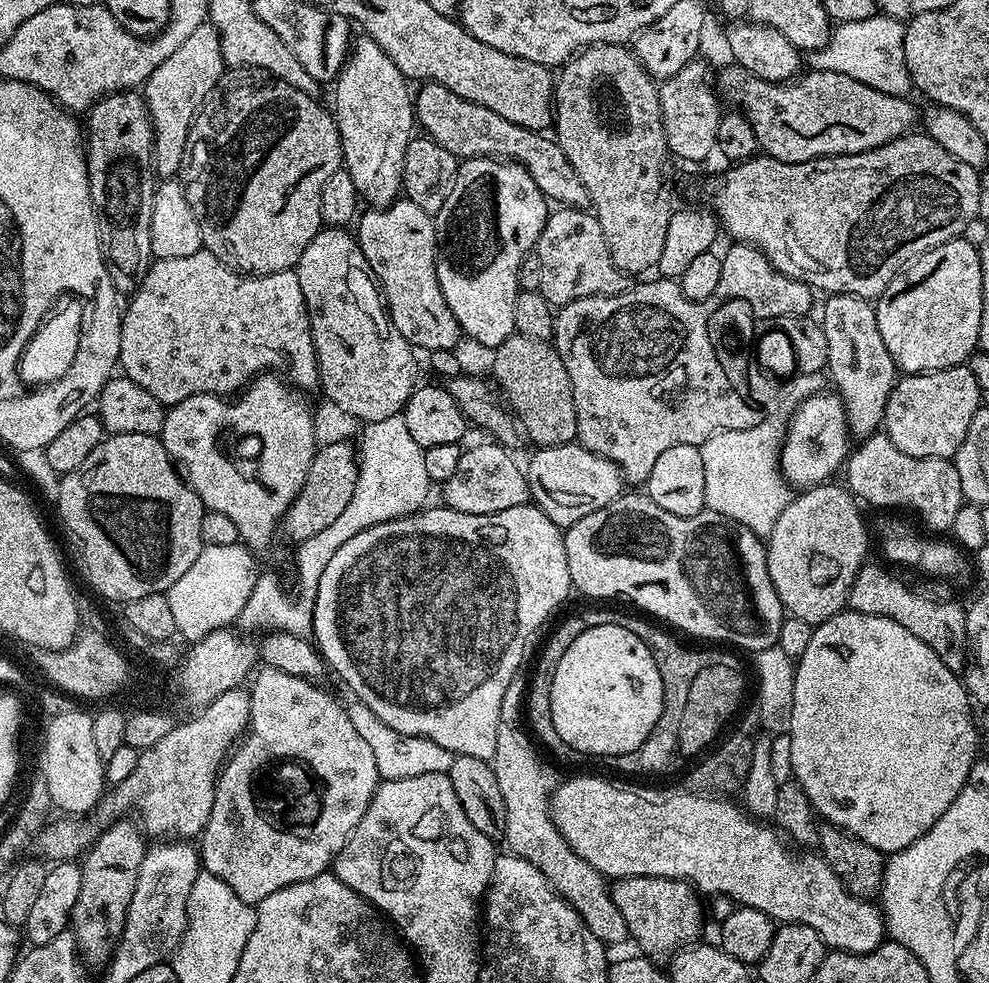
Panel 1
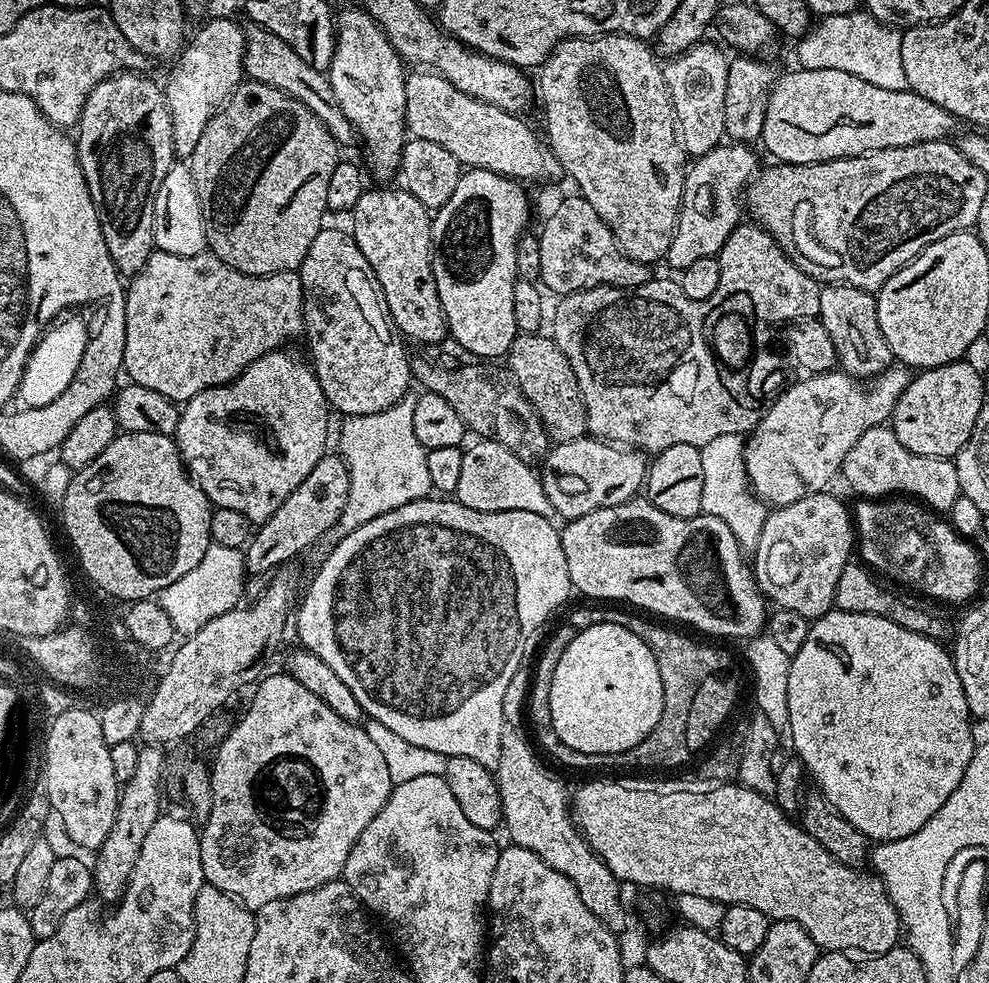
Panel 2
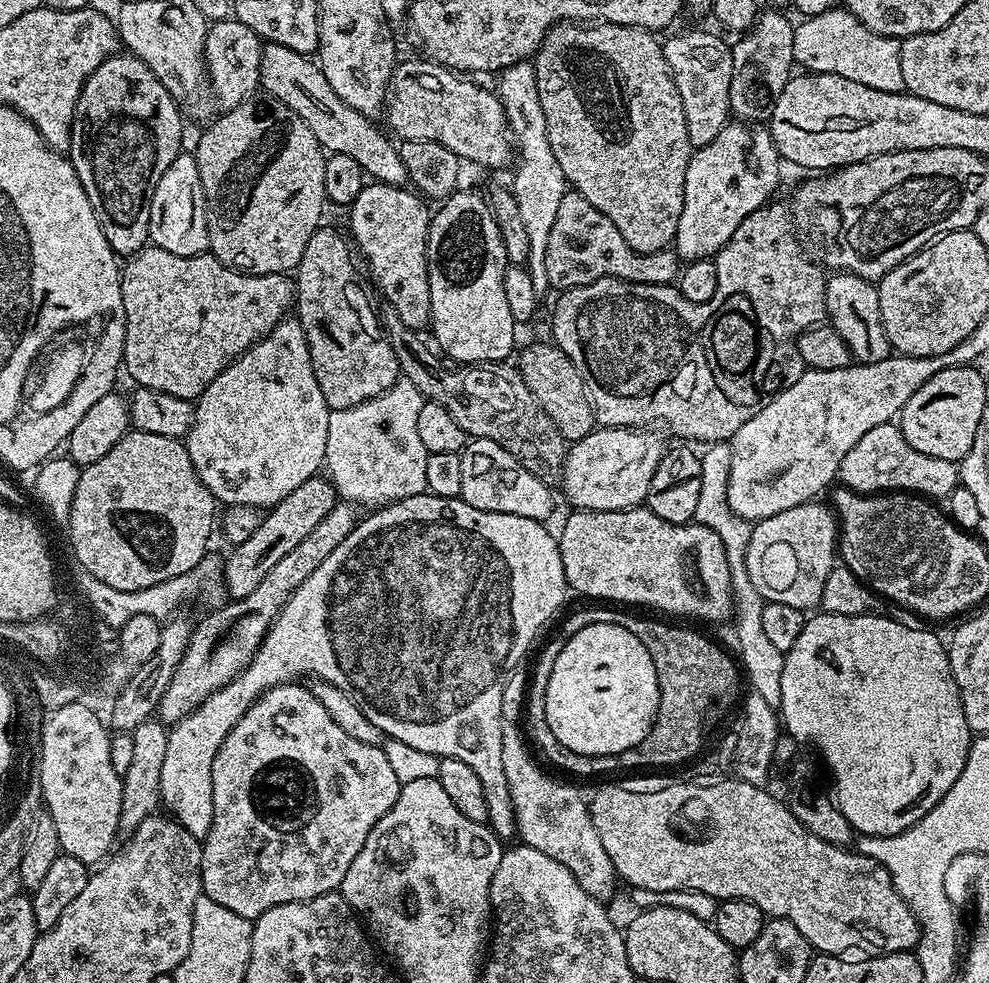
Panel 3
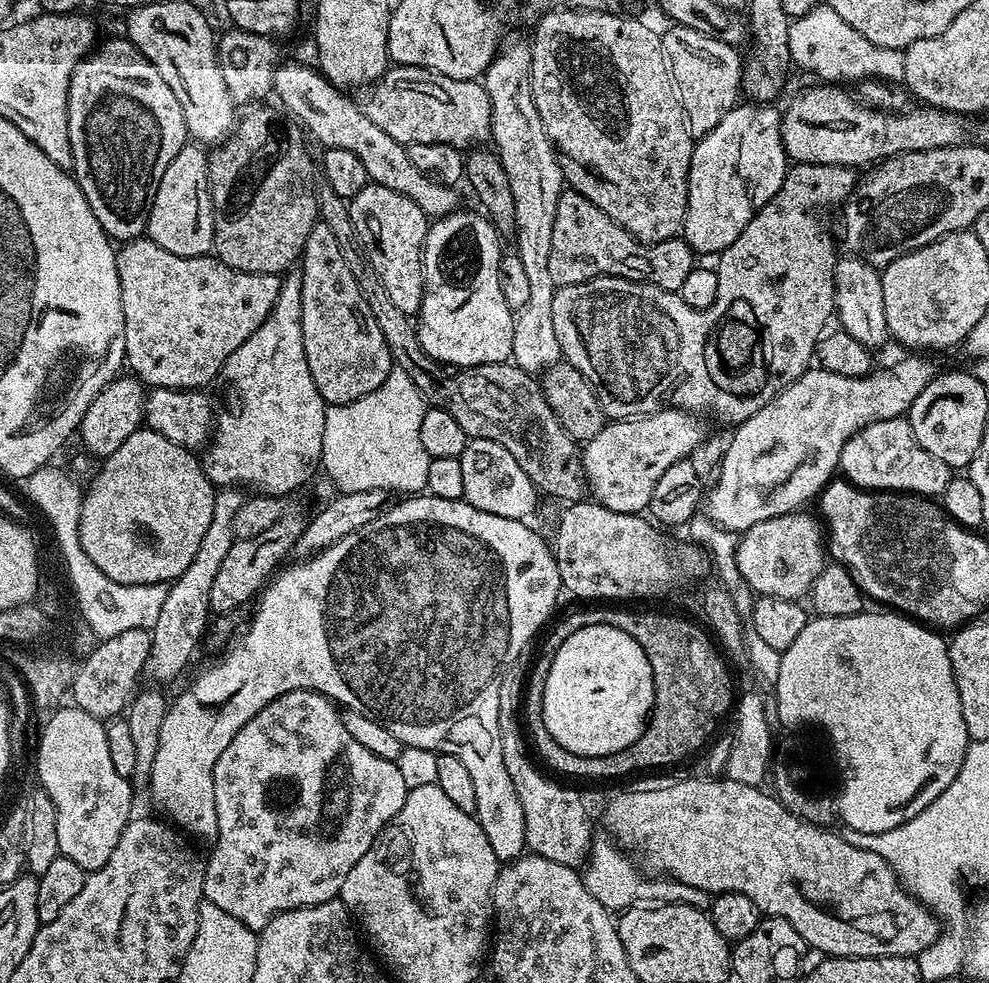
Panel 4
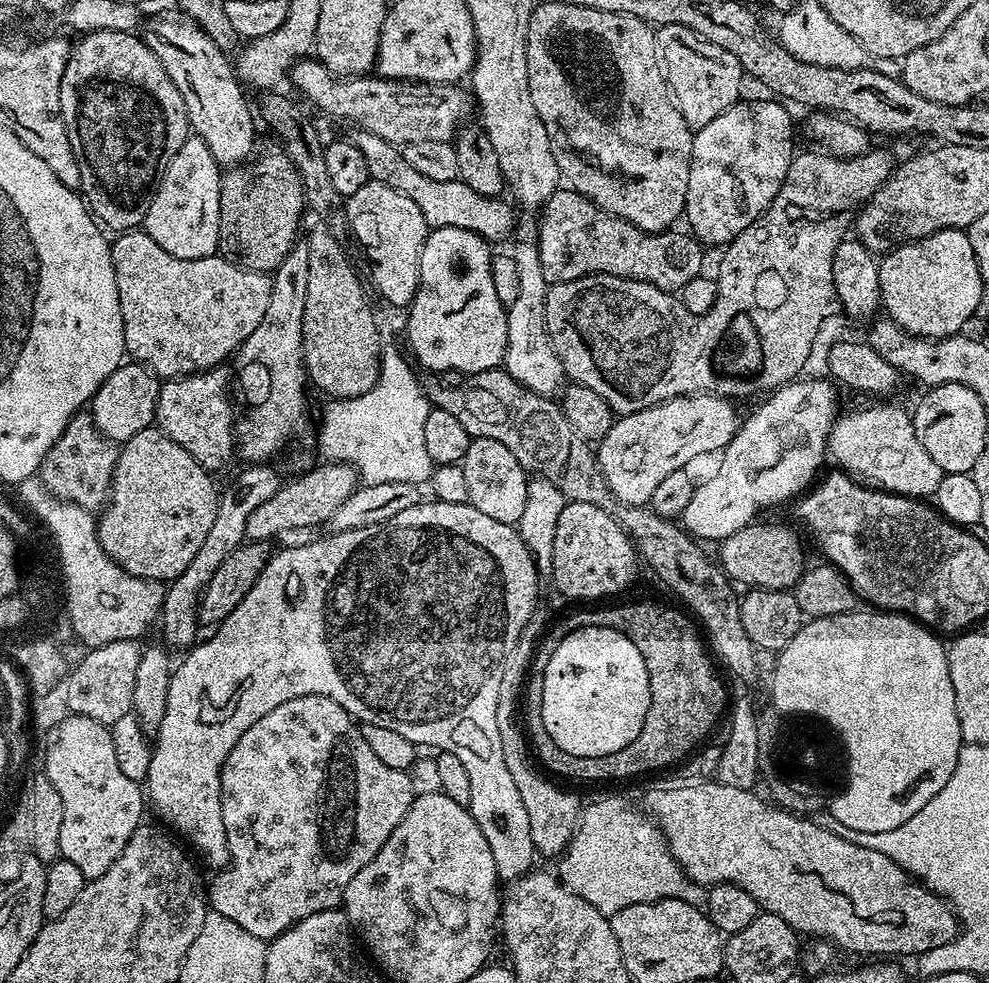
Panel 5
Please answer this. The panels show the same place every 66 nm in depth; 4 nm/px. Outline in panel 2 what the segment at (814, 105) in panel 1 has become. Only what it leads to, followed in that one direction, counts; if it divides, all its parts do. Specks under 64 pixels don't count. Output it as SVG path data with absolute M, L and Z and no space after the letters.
M797 67L796 72L788 72L779 77L768 93L768 105L766 106L766 120L762 126L760 140L764 148L773 157L773 161L781 164L821 164L827 160L841 160L851 156L865 156L867 152L886 150L894 146L914 146L918 142L934 142L935 140L948 140L951 132L958 127L955 116L951 116L942 106L934 106L934 102L926 102L917 92L911 90L882 90L882 86L873 86L870 82L858 78L858 74L846 74L846 70L810 70Z

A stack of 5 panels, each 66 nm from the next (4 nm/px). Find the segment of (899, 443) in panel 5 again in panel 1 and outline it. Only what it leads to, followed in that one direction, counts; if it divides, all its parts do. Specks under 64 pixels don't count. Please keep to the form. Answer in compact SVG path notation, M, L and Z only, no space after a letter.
M877 434L857 443L847 457L846 472L847 468L846 487L857 501L880 508L876 510L903 510L932 534L951 530L954 517L966 503L962 482L958 482L958 470L951 459L914 458L910 454L902 454L886 434Z

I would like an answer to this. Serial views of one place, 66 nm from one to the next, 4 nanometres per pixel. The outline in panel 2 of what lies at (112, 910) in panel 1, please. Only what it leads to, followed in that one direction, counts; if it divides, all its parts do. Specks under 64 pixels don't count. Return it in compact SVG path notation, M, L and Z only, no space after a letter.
M144 744L138 754L138 766L134 774L120 790L118 810L114 814L114 826L110 826L110 834L106 834L106 842L95 853L97 864L92 868L92 882L95 895L101 901L119 901L128 886L128 879L134 870L134 862L138 862L142 841L145 840L150 826L162 815L160 808L160 783L164 780L164 752L158 744Z

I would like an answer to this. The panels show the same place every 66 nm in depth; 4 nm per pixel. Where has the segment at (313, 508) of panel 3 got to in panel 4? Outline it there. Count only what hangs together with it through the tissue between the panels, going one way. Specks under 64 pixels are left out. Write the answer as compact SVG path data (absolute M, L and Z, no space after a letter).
M286 514L278 522L274 522L274 526L262 530L262 534L254 538L233 539L230 550L226 553L226 559L222 561L222 566L218 569L218 574L214 574L214 586L210 590L210 602L208 603L209 609L213 613L220 612L216 614L232 614L228 612L242 607L243 604L251 605L259 597L265 585L269 583L273 573L285 563L283 560L293 555L292 547L294 542L298 542L305 523L305 517Z

